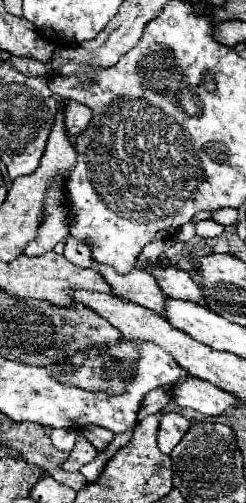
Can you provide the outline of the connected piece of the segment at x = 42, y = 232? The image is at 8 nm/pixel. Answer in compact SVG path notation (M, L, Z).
M56 178L50 184L50 190L46 194L46 216L44 222L38 230L36 240L32 240L24 254L26 256L42 256L46 252L50 252L60 240L64 240L68 236L68 228L70 228L70 218L68 214L62 210L62 182L60 178Z

